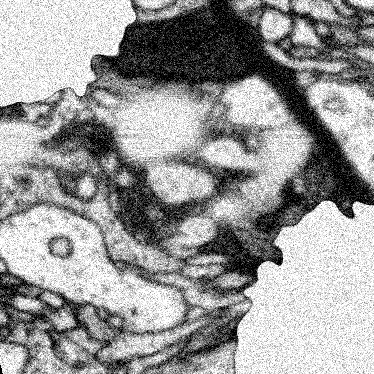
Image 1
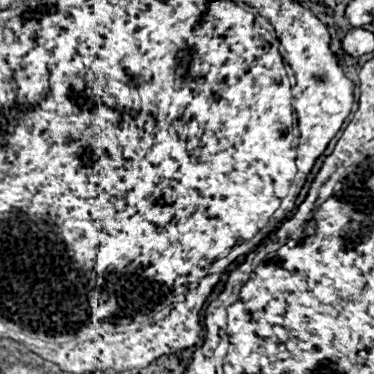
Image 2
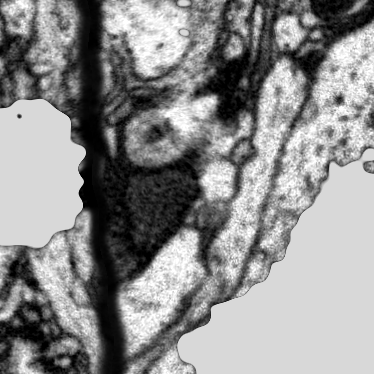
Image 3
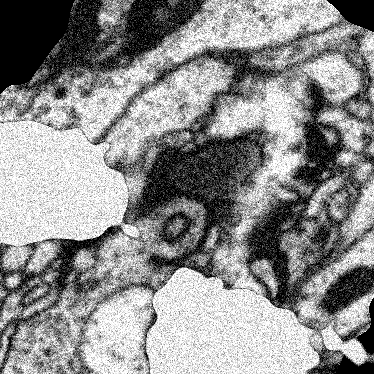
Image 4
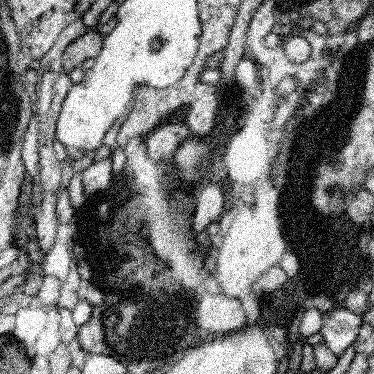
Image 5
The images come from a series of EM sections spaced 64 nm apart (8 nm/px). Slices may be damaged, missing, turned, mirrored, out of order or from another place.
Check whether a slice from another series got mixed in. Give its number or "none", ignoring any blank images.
2

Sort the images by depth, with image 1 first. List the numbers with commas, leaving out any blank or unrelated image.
1, 5, 4, 3

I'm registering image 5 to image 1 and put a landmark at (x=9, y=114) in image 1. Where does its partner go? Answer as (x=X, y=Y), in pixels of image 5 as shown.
(x=281, y=12)

